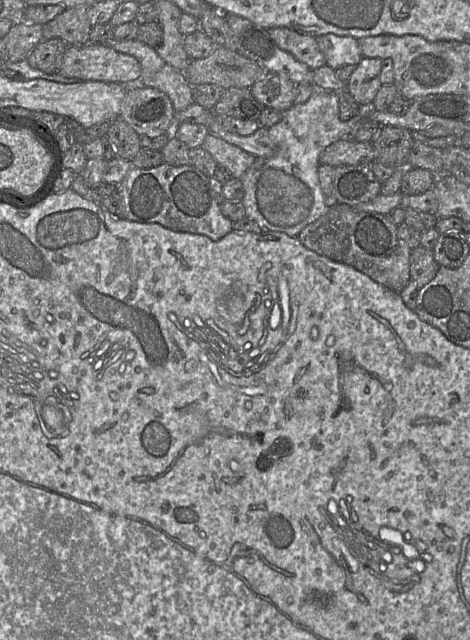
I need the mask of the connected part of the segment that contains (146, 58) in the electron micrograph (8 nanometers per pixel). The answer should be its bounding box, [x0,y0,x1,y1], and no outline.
[105,40,194,111]

